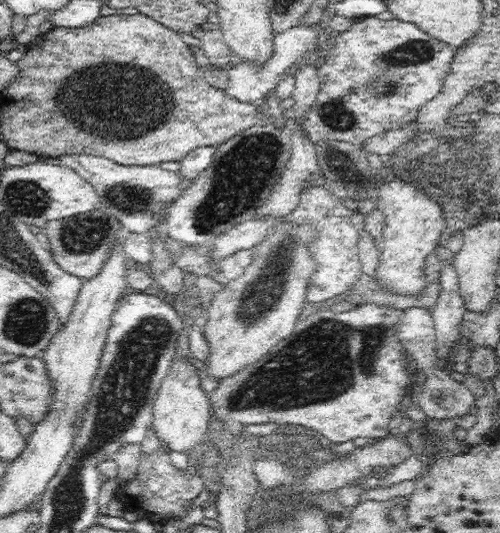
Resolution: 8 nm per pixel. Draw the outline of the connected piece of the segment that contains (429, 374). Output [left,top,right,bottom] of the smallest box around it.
[397,307,476,420]

